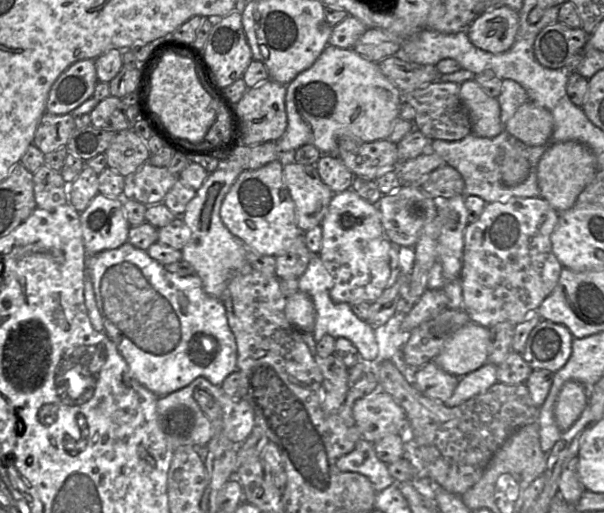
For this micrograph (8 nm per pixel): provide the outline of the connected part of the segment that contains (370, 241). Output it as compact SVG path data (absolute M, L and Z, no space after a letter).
M352 189L336 193L330 201L320 226L322 228L322 244L318 255L332 279L332 287L329 291L331 299L334 302L348 304L375 301L389 285L391 276L390 250L392 246L395 246L385 235L381 223L381 213L377 205L367 202Z

